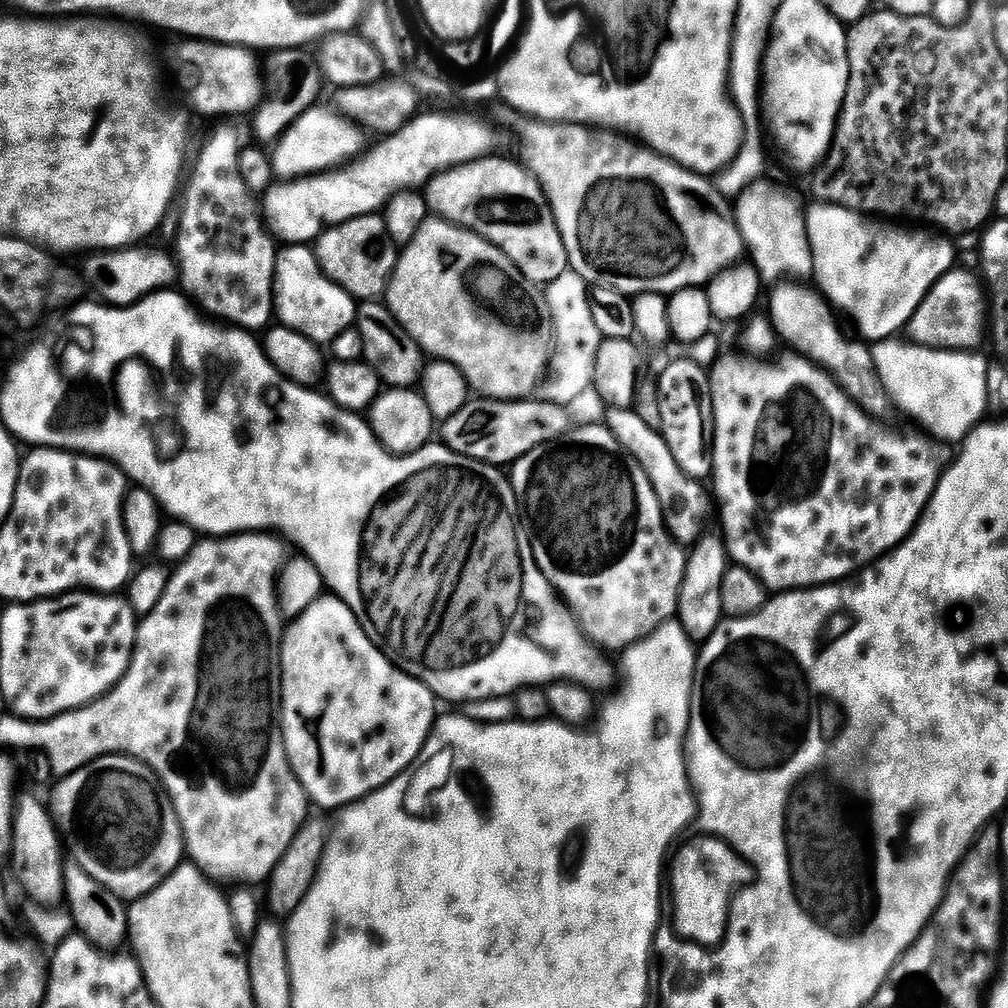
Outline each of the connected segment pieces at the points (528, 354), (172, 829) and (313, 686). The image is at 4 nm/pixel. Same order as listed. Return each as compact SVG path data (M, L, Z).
M429 218L420 227L418 234L414 234L412 241L403 245L402 251L399 253L396 268L392 271L391 280L388 281L386 305L393 317L402 325L406 334L419 345L423 353L426 353L432 360L445 360L460 368L468 380L469 389L477 397L514 401L529 399L540 388L549 369L553 354L553 326L549 321L549 312L545 307L545 297L542 295L541 289L528 281L520 273L518 266L514 266L514 262L510 262L510 258L506 258L506 254L502 254L502 250L498 250L498 246L494 246L486 238L479 236L477 232L470 231L469 228L460 228L448 220Z
M102 756L74 774L63 777L52 790L50 811L70 856L72 851L74 864L121 900L131 902L150 894L185 859L184 832L168 791L140 760L132 756Z
M324 594L315 600L302 615L296 617L285 627L284 641L280 643L280 728L284 732L286 742L286 754L290 758L290 766L294 774L302 782L309 801L320 808L333 808L339 810L348 807L363 796L369 796L371 792L377 792L382 786L389 784L396 776L400 776L412 763L420 757L428 735L432 732L432 726L438 719L436 712L437 697L424 685L421 680L414 679L406 674L397 664L388 659L388 655L377 646L362 630L358 618L342 601L334 595Z

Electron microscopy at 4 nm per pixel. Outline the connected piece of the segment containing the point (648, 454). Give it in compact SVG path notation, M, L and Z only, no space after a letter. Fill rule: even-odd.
M612 408L607 413L606 427L618 438L618 442L625 450L636 459L638 466L642 466L642 470L646 470L646 478L650 478L650 482L654 486L654 494L658 494L658 502L662 506L664 523L668 525L668 533L681 546L695 546L699 544L706 532L704 531L704 523L708 520L709 489L707 492L704 489L705 485L701 481L690 478L690 474L686 474L686 470L682 470L682 466L678 466L674 453L670 451L670 446L666 446L664 435L646 426L646 423L642 422L642 418L632 408Z

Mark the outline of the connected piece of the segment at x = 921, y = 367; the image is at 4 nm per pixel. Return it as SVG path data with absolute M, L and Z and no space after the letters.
M889 338L871 345L872 357L878 378L889 394L891 403L896 404L902 411L913 416L919 427L937 442L949 446L959 445L973 428L985 419L988 412L986 402L986 374L989 361L976 356L972 350L941 350L938 348L924 348L918 343L903 344L900 338Z

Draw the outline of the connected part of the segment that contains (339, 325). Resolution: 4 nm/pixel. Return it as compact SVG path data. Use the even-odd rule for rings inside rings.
M284 246L276 254L276 286L274 289L274 316L283 327L310 338L321 346L331 345L340 334L357 323L357 301L342 286L338 286L320 269L315 251L308 246Z

